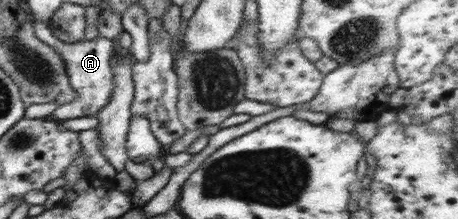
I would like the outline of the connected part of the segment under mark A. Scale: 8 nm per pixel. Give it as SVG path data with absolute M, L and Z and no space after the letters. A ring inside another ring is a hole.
M47 22L34 23L34 35L44 43L52 46L52 48L60 52L65 62L66 72L68 74L70 86L78 92L78 97L70 103L60 105L54 110L50 119L58 119L59 121L68 120L70 118L83 116L96 116L108 102L114 90L114 71L112 66L112 52L114 52L114 41L98 35L92 40L78 41L68 43L56 38L52 34L52 30Z

